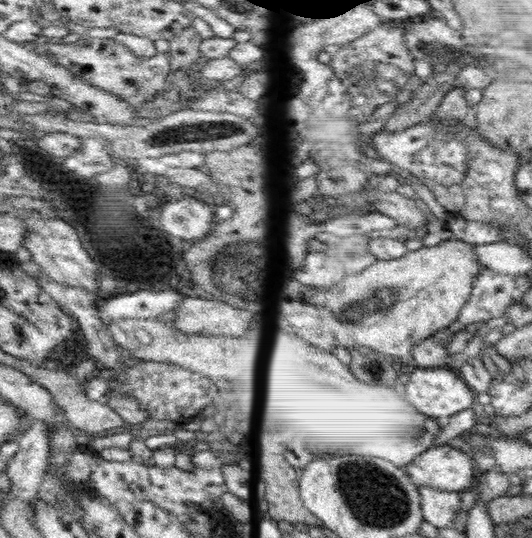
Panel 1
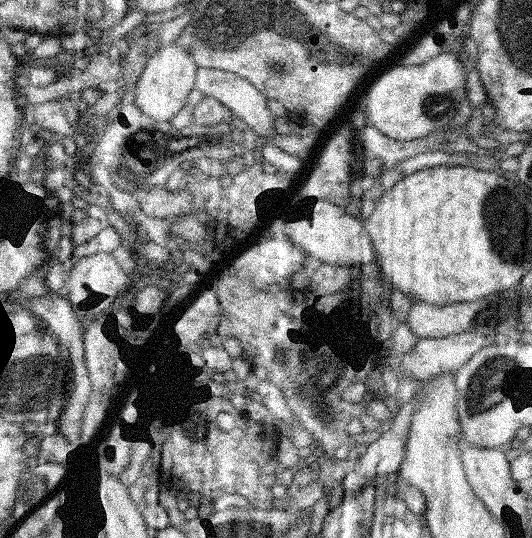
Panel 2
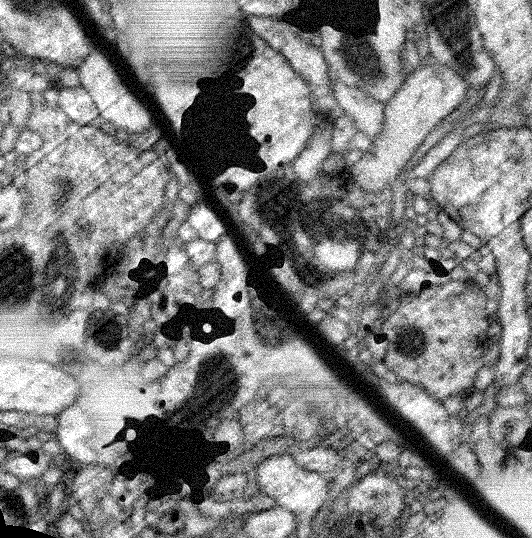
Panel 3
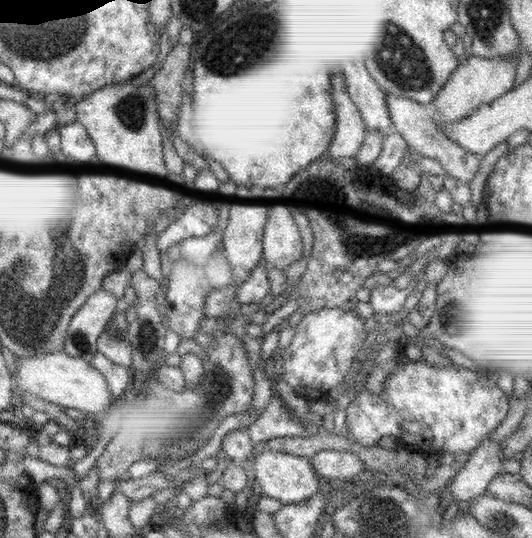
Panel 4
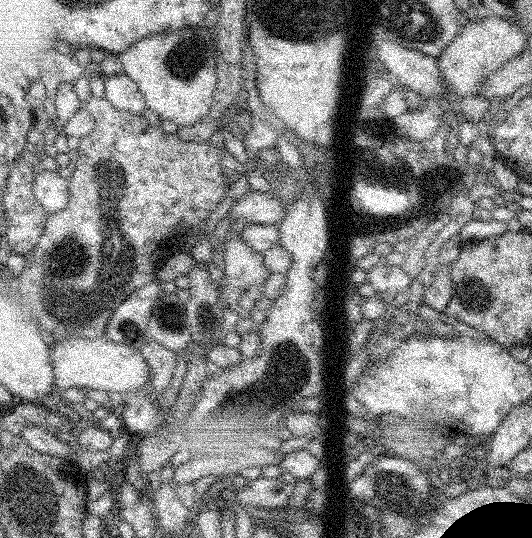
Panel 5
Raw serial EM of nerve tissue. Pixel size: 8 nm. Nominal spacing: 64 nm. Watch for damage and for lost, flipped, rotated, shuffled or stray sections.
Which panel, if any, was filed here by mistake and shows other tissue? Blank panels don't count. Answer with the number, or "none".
1

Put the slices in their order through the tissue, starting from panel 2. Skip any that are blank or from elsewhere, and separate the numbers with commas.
2, 4, 5, 3

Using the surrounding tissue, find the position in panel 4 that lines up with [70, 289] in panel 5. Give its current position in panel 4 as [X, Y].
[22, 299]

